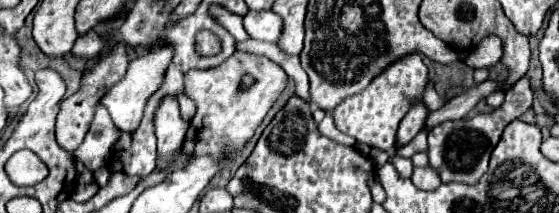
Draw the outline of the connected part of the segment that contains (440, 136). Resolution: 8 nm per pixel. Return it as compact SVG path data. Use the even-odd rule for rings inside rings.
M520 77L504 95L504 103L490 111L488 115L480 113L472 119L460 119L460 121L444 121L436 125L428 133L428 155L432 161L432 167L440 173L442 183L448 181L464 181L464 183L476 183L484 171L488 169L488 159L492 149L496 147L504 127L520 117L524 111L528 111L532 105L532 91L530 91L530 77Z

